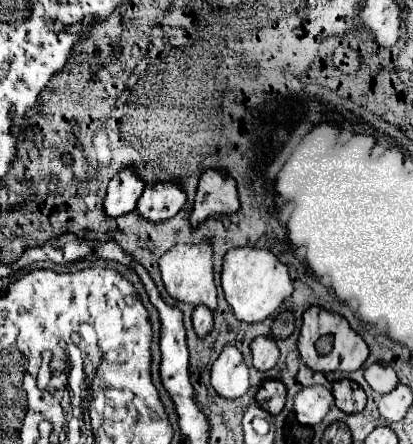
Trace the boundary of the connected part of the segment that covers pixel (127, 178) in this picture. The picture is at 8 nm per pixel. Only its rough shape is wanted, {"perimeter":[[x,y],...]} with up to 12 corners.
{"perimeter":[[135,167],[109,181],[105,213],[111,217],[137,207],[145,181]]}

